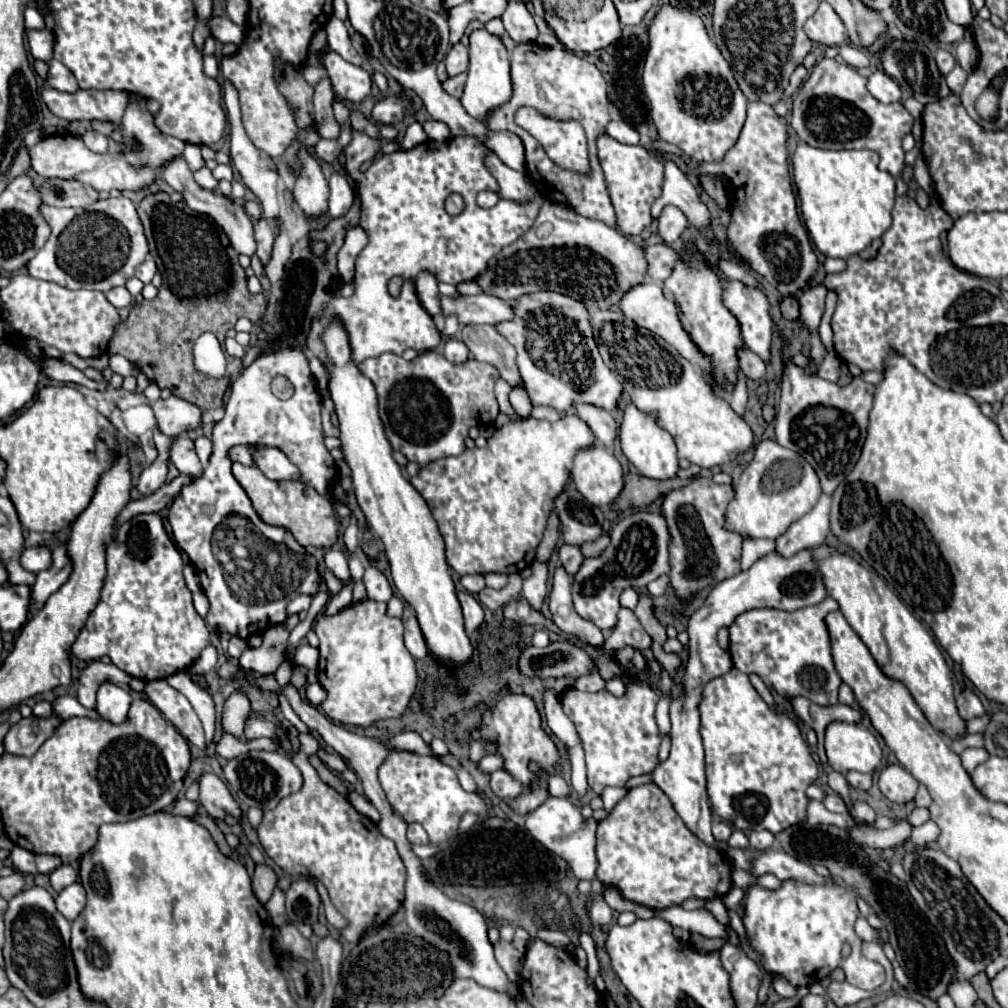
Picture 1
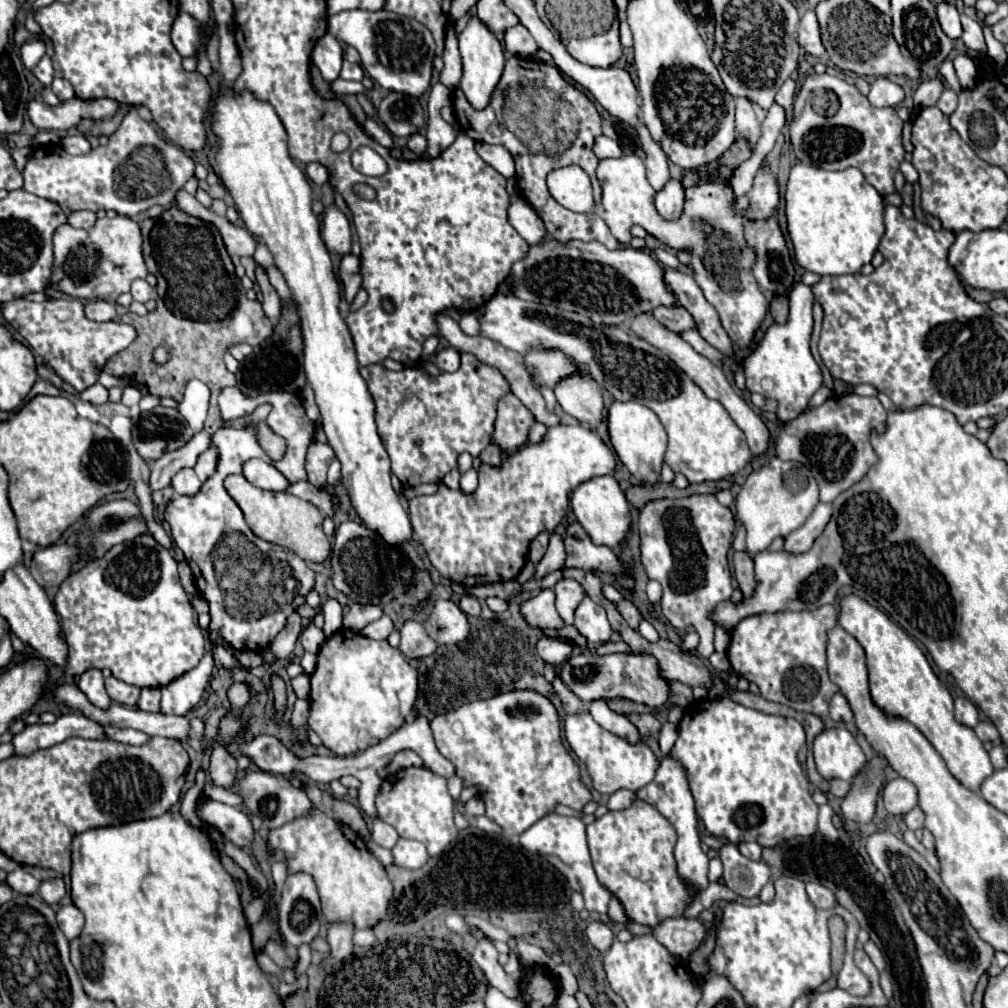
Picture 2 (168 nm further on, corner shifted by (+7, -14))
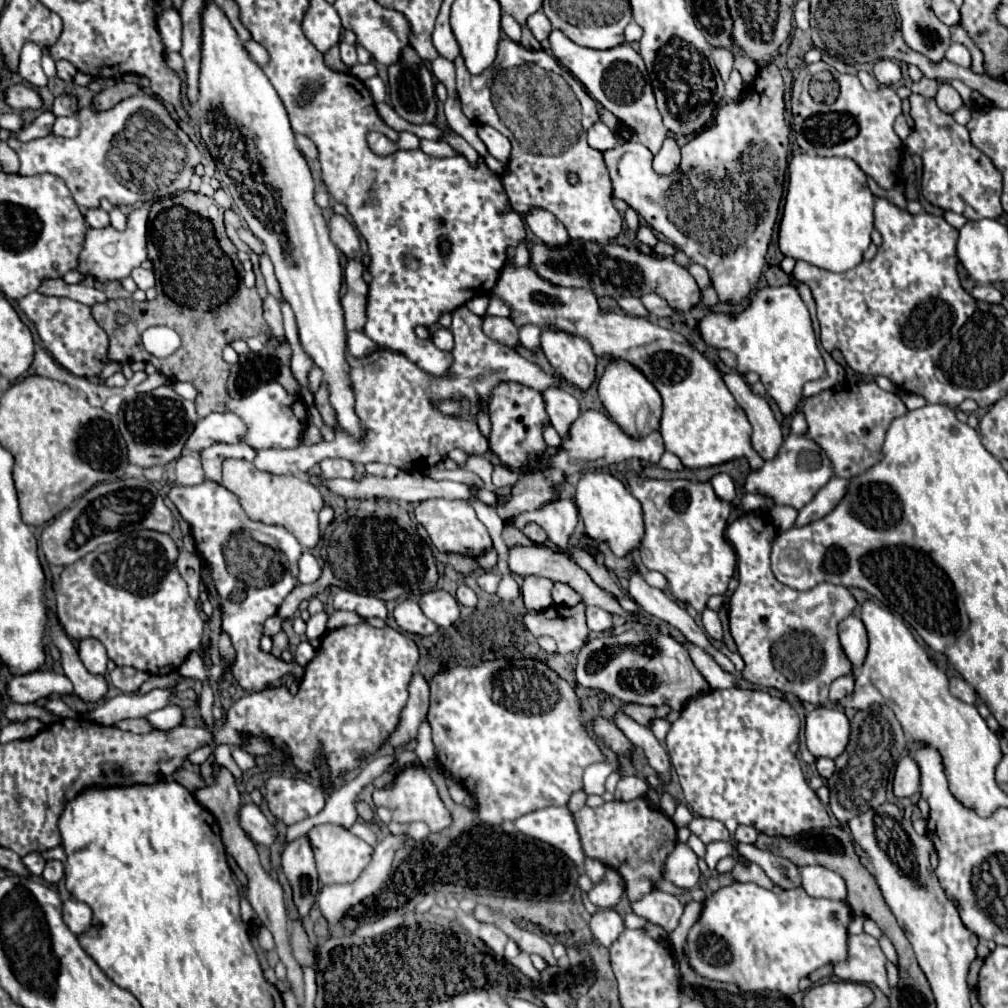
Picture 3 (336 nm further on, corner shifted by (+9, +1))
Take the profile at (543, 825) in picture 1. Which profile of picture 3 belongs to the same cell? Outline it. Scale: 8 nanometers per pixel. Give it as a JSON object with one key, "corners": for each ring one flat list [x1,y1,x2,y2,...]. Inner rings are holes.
{"corners":[[549,806,529,812,515,820,515,828,525,836,553,844,555,848,563,850,577,866,583,866,585,854,567,806]]}

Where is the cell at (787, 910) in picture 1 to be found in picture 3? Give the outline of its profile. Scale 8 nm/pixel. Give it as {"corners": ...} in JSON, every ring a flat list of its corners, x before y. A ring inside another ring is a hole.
{"corners":[[733,882,731,886,719,888,717,892,713,892,707,900,705,900,705,908,699,916,699,920,691,926,689,936,687,936,687,956,689,956,689,966,703,978,707,980,719,980,719,982,729,982,735,984,737,988,741,988,743,992,759,992,759,990,777,990,786,996,791,996,799,990,799,980,803,976,809,976,813,970,825,966,825,964,837,964,841,960,847,958,847,926,849,926,849,906,847,902,835,902,835,900,825,900,825,898,811,898,807,896,807,892,803,888,795,888,795,890,785,890,781,894,775,894,773,890,765,890,757,884,741,884,741,882]]}

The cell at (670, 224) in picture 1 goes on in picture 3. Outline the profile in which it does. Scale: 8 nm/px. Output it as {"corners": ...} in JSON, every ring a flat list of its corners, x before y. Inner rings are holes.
{"corners":[[669,136,669,138,665,138,661,150,655,154,653,168,659,174,671,174,679,166,679,160,681,160,681,150,677,146,677,140,673,136]]}

